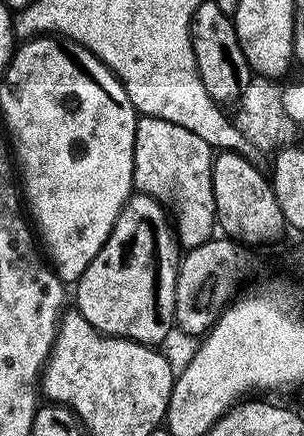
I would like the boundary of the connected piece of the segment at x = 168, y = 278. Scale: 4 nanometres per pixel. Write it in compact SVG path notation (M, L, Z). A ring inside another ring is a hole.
M135 192L124 203L124 207L120 211L120 215L116 219L116 223L112 227L112 231L108 235L108 239L104 243L104 247L100 247L100 251L96 255L96 259L92 259L92 263L88 263L88 267L84 271L84 275L76 283L78 289L78 305L77 312L84 315L84 319L88 319L88 323L92 323L92 327L96 327L102 333L109 333L112 337L127 337L129 341L139 341L145 345L157 346L158 341L162 341L175 328L174 308L176 307L176 283L178 265L180 260L180 246L176 240L175 230L172 228L171 218L166 218L163 202L156 198L148 196L148 194Z

